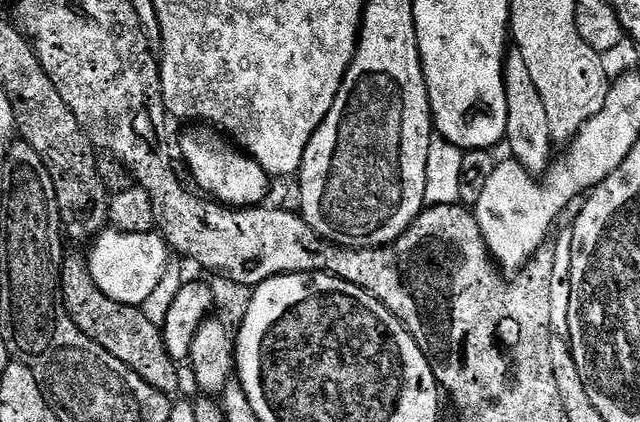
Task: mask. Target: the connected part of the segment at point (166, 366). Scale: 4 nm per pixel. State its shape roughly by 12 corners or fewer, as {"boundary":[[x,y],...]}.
{"boundary":[[86,272],[64,273],[73,324],[168,396],[180,367],[160,327],[109,300]]}

